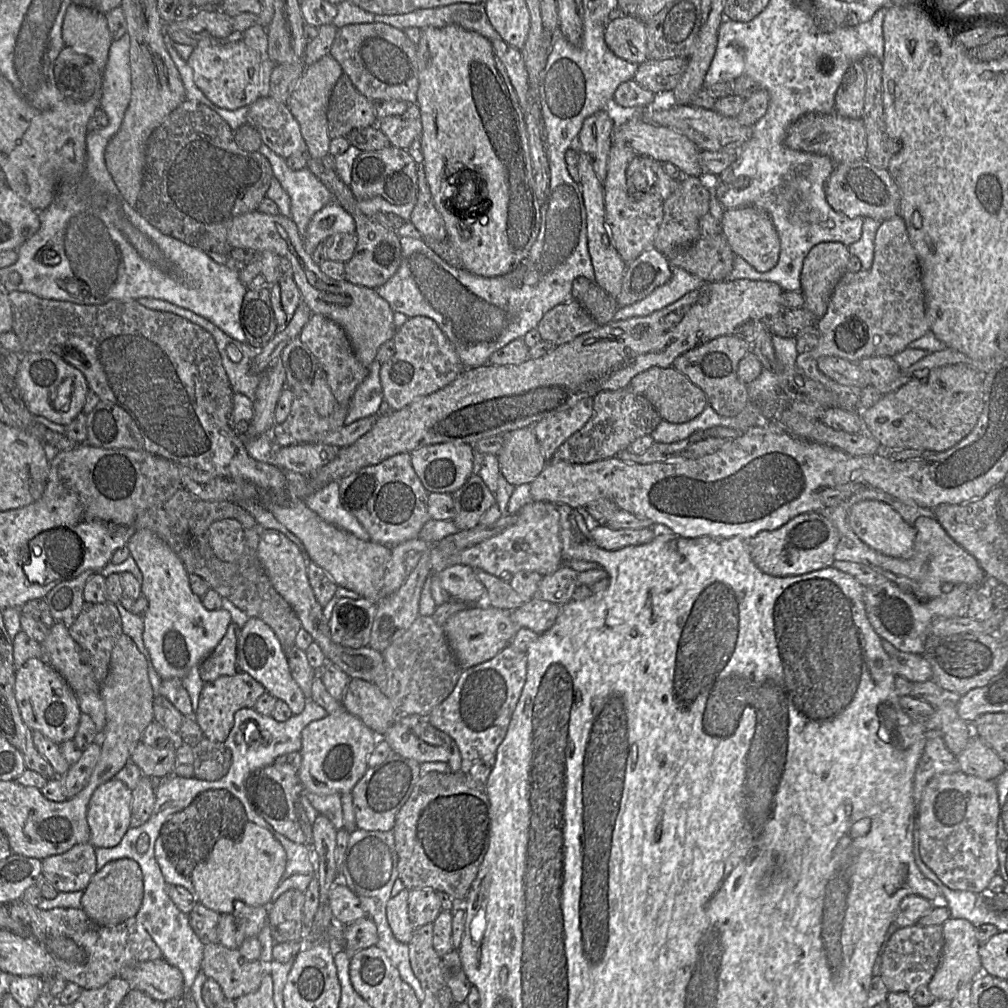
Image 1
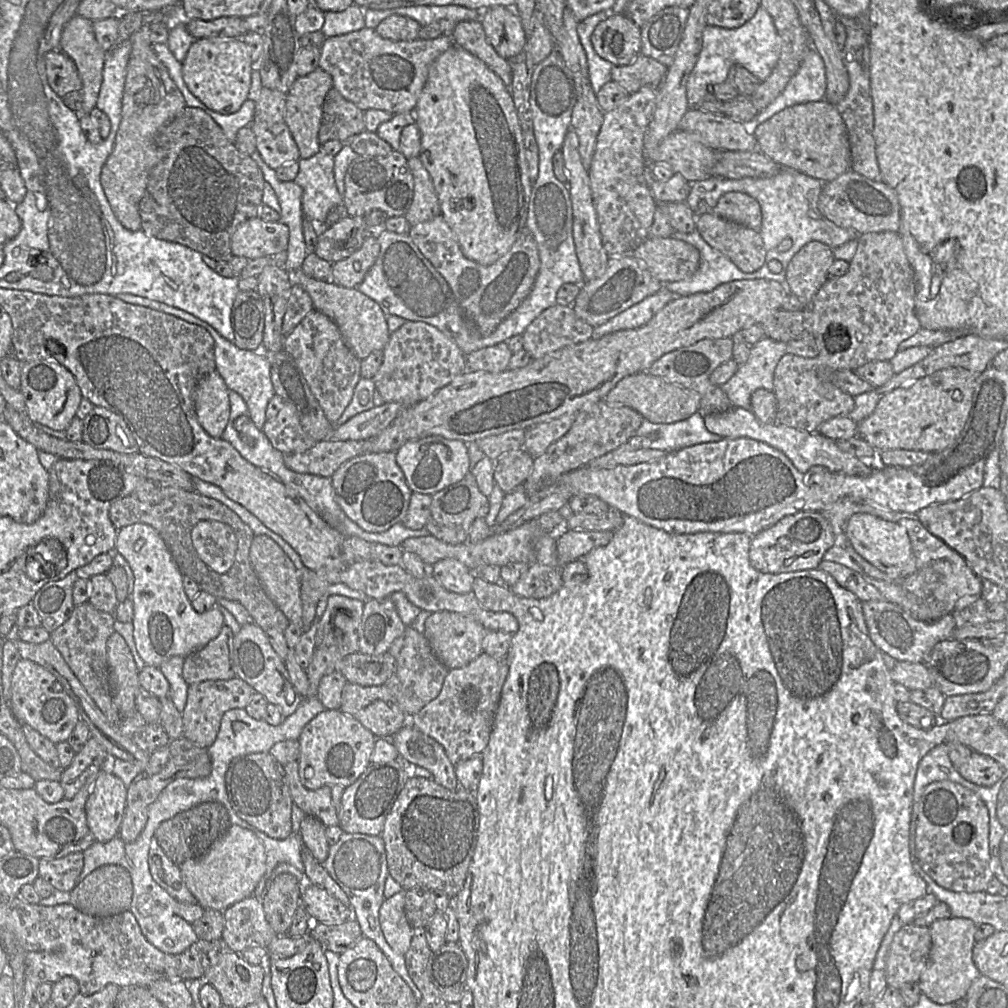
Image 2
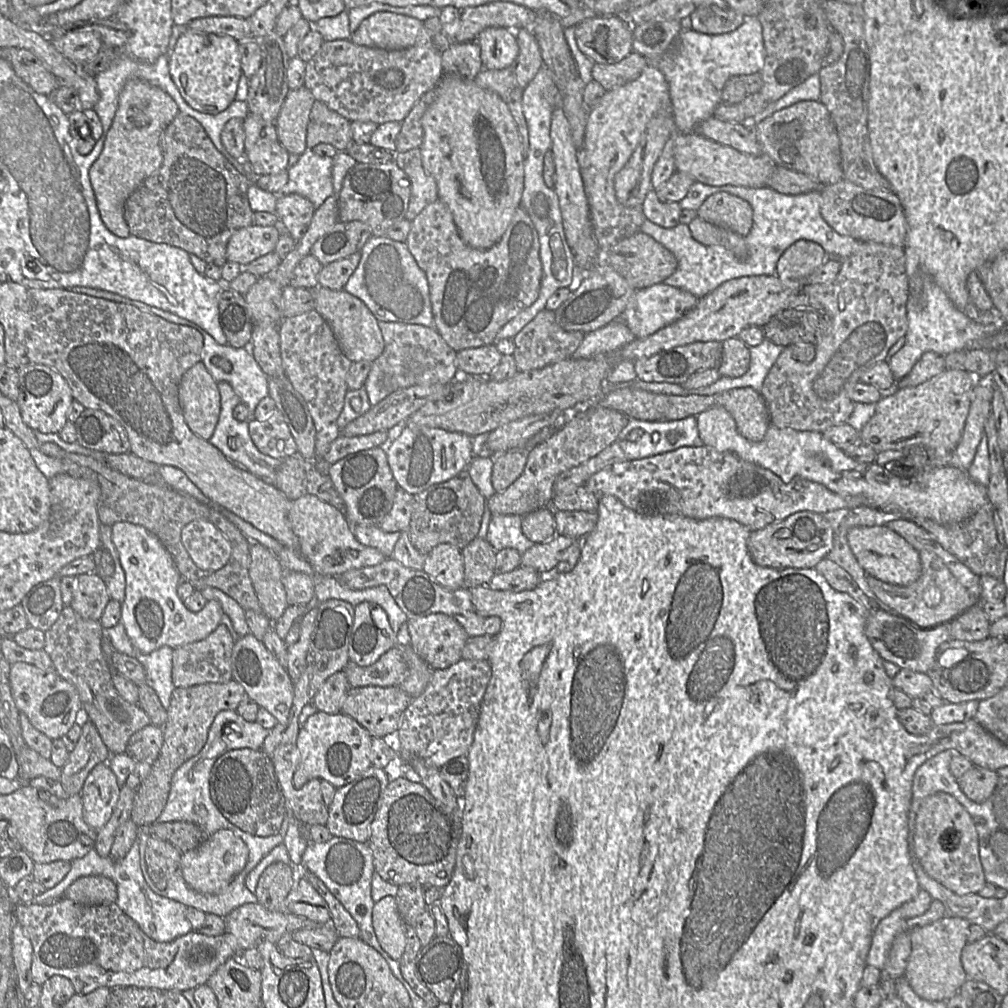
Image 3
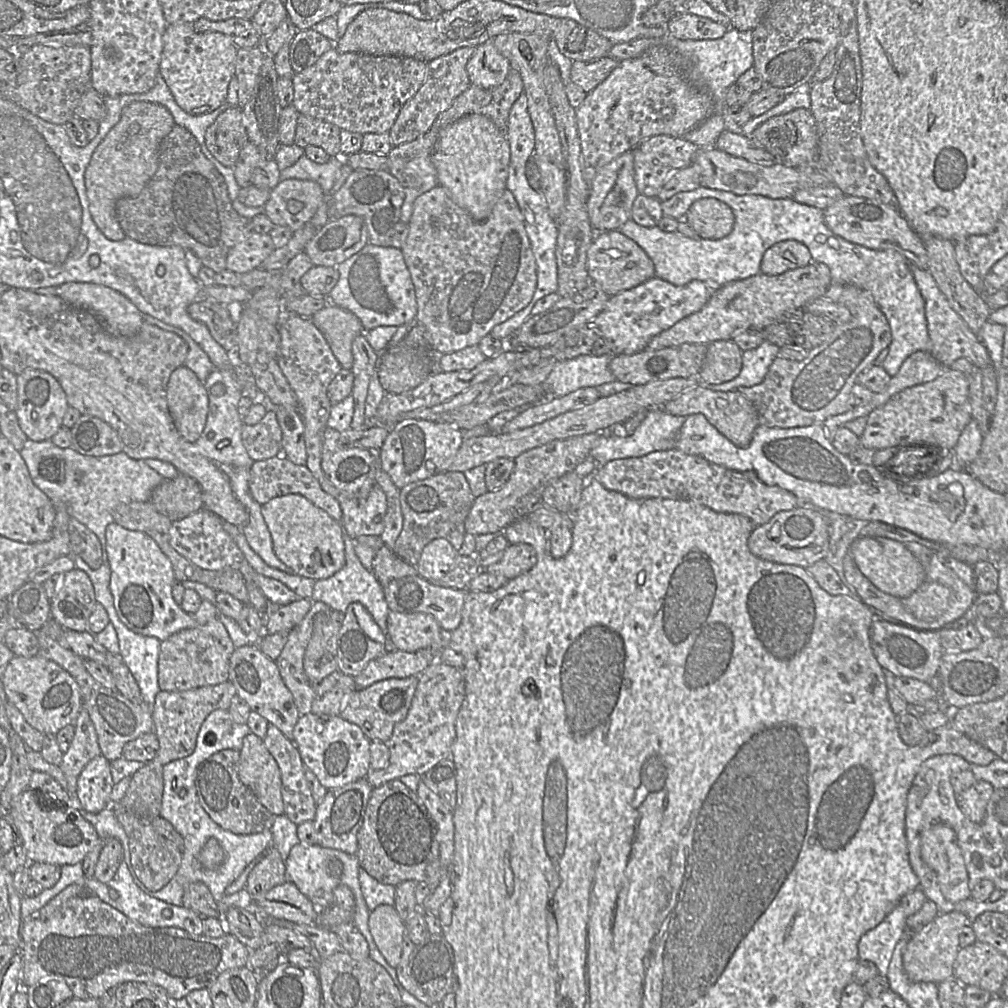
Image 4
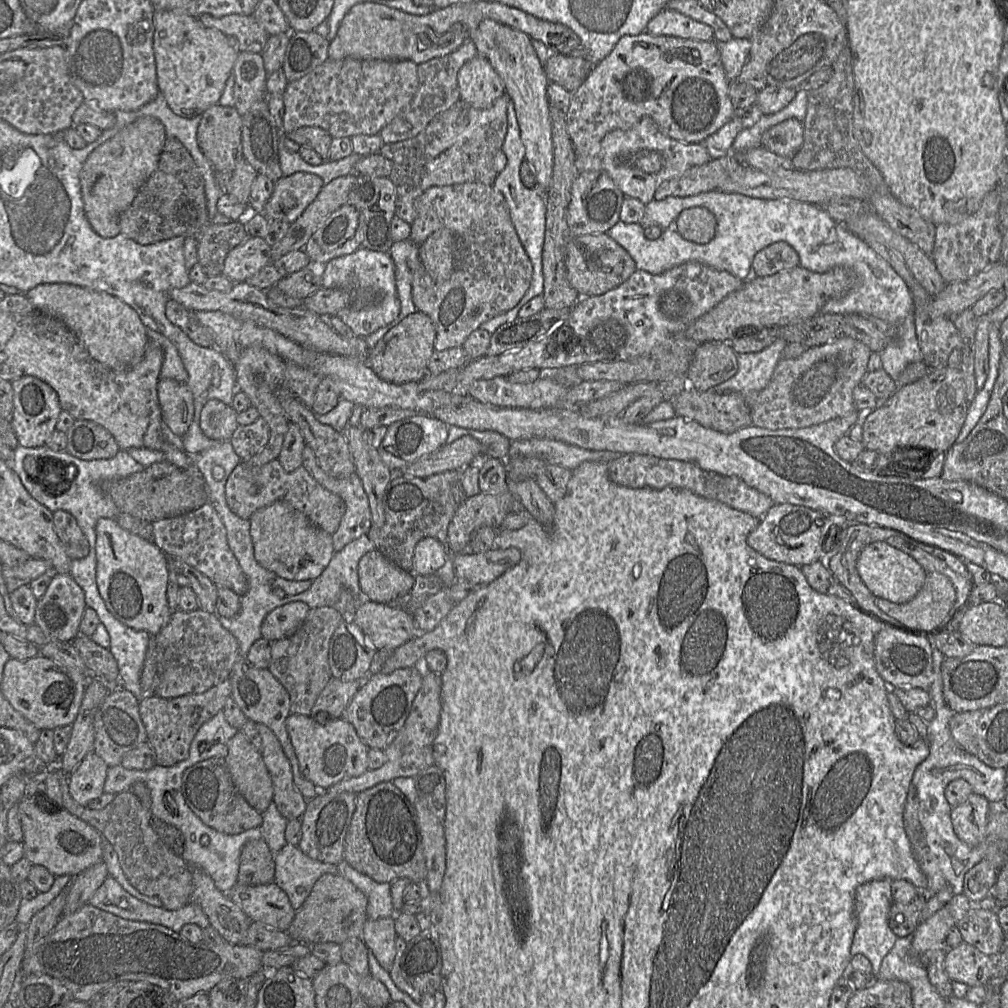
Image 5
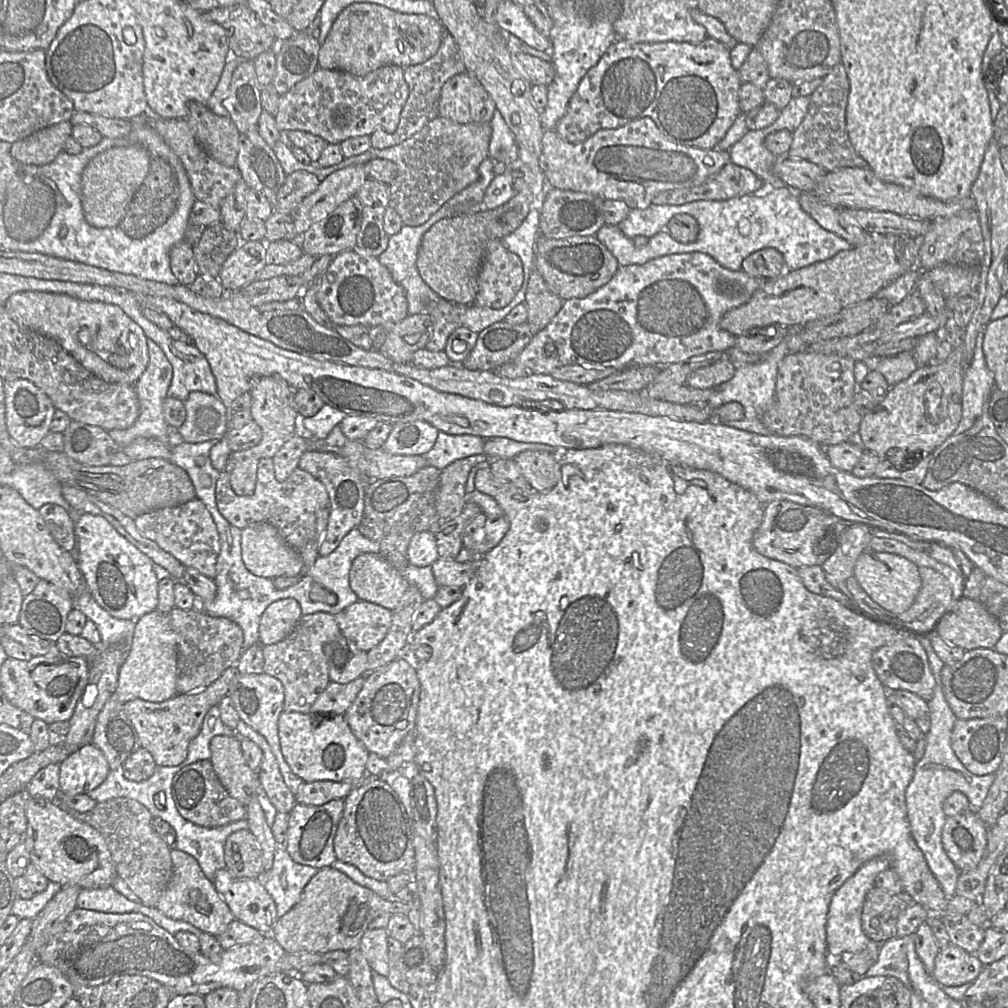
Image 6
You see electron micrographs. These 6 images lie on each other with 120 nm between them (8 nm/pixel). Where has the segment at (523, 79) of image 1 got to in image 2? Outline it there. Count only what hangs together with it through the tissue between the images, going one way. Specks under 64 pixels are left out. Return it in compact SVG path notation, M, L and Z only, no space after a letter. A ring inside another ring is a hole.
M479 21L459 22L449 34L453 44L467 50L482 60L495 72L509 89L512 83L512 68L508 59L501 57L488 41Z

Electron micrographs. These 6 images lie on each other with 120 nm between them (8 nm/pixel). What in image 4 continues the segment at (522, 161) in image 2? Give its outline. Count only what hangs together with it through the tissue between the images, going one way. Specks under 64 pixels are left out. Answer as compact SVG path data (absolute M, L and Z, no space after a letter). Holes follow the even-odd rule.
M481 114L464 116L442 130L434 146L431 159L437 171L438 184L449 192L453 201L474 220L485 220L506 189L510 164L510 145L506 129L498 128L490 118Z

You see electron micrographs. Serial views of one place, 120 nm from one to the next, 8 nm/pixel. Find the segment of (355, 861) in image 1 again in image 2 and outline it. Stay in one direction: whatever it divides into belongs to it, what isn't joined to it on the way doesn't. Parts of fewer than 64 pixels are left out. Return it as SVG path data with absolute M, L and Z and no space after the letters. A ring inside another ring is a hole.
M343 833L337 843L329 847L328 856L322 866L344 891L350 902L353 918L359 923L362 935L373 940L386 955L392 968L406 982L412 990L415 999L422 998L405 965L404 955L397 954L387 943L379 923L379 909L385 900L384 887L390 875L387 865L385 844L381 836L372 836L358 833Z

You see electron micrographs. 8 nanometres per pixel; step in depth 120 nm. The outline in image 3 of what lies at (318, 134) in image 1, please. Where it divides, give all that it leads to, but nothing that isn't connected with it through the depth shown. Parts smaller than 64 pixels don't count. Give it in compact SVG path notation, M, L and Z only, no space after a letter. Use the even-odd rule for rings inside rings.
M305 86L289 90L275 121L277 140L291 154L307 150L306 134L315 98Z

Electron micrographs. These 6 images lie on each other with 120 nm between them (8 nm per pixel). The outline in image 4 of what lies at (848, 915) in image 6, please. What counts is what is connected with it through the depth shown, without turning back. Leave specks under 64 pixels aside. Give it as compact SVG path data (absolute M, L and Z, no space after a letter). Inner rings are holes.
M899 904L877 926L865 932L859 939L859 960L873 962L881 976L887 975L895 946L905 936L906 917Z

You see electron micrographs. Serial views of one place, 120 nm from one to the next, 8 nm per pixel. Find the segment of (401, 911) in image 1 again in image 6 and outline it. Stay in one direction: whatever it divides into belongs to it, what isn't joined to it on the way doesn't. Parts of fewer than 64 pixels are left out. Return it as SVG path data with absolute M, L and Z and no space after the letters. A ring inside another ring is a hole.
M386 928L367 929L359 943L359 950L370 968L382 976L388 976L388 932Z

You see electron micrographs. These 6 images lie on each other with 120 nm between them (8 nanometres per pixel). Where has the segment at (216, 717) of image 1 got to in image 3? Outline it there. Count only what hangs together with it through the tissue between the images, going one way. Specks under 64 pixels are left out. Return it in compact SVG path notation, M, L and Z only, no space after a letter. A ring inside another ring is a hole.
M233 679L227 683L205 683L173 691L167 708L167 721L162 727L162 747L149 774L135 790L129 819L138 828L149 828L156 822L166 805L174 772L202 750L215 716L220 711L236 711L245 695L243 686Z

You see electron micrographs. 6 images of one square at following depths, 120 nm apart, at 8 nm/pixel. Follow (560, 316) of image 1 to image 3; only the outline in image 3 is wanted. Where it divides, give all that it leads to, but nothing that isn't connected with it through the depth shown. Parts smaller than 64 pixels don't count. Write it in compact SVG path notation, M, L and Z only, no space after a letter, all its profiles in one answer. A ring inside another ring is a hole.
M551 310L540 311L520 332L513 342L515 345L512 354L518 372L526 372L541 369L572 356L585 338L585 334L579 331L566 331L561 328L556 320L555 313Z

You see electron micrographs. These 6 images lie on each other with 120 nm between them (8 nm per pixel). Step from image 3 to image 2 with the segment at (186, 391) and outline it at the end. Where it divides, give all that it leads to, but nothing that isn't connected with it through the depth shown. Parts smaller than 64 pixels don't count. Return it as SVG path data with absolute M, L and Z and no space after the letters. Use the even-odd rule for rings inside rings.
M217 371L195 387L194 407L198 422L213 438L221 438L230 415L229 388Z

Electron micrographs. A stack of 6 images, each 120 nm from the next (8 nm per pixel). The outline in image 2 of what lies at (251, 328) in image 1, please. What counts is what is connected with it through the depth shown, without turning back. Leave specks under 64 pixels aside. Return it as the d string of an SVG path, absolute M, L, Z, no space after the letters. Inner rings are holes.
M240 291L231 309L233 343L240 349L262 351L265 327L264 298L256 291Z

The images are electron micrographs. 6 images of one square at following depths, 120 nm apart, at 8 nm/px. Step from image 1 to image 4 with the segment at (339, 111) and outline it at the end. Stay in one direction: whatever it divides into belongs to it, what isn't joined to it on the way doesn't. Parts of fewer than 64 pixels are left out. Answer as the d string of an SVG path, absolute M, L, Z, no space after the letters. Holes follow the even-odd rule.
M299 115L296 124L294 144L305 148L317 146L330 157L344 157L340 149L341 129L329 122Z

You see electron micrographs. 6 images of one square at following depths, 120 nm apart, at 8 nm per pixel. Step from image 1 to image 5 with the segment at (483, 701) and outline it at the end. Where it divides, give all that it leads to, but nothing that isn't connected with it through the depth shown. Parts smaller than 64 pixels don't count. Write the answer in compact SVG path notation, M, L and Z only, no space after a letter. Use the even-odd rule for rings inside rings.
M423 669L423 678L422 685L415 696L415 699L412 703L410 713L405 721L405 724L398 736L388 745L384 750L385 752L385 763L376 770L367 770L364 774L359 777L353 777L346 780L342 780L329 789L323 791L330 792L352 792L358 794L366 789L369 789L381 782L393 781L398 777L415 777L420 771L434 765L434 756L433 756L433 742L438 732L438 726L440 721L441 714L441 675L440 673L425 671Z

